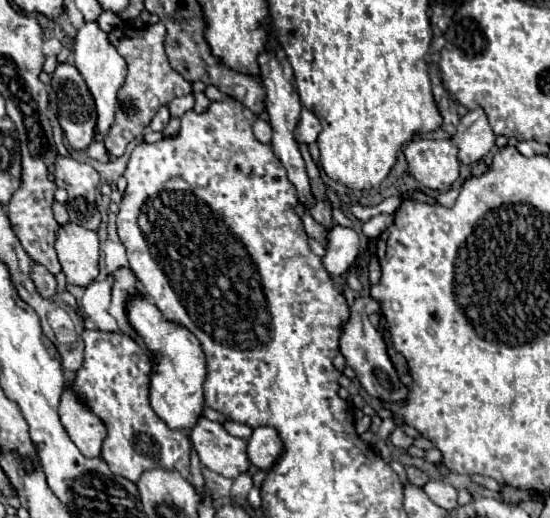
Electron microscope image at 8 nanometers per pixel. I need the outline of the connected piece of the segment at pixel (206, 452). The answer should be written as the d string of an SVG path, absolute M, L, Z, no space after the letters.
M203 416L193 426L191 440L201 458L201 464L209 470L225 478L237 478L249 470L247 444L241 438L233 438L223 428L223 424L211 422Z

